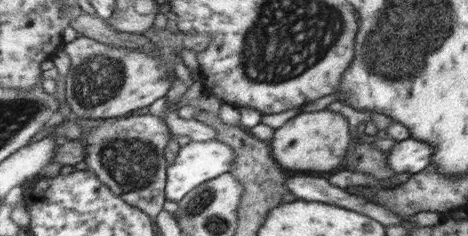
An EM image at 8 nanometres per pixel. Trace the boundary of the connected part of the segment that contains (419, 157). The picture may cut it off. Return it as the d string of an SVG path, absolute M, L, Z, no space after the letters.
M409 136L388 150L385 163L397 174L408 172L412 175L431 164L431 153L429 144Z

